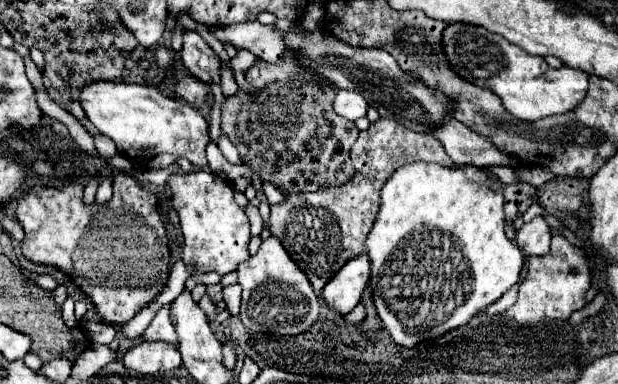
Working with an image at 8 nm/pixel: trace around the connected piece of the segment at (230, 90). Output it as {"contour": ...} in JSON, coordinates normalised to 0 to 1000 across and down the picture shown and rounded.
{"contour":[[[359,167],[359,214],[356,214],[356,224],[359,224],[359,245],[362,245],[366,255],[372,255],[375,245],[382,245],[382,234],[385,234],[385,219],[382,219],[382,208],[379,208],[379,193],[375,193],[372,177],[362,172],[362,167]]]}

